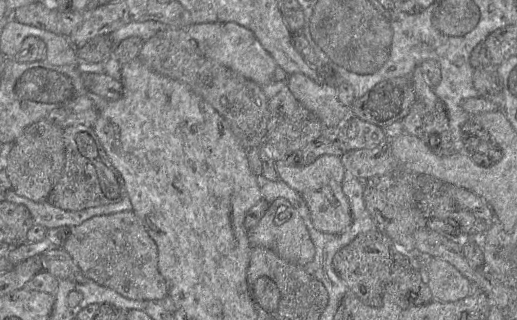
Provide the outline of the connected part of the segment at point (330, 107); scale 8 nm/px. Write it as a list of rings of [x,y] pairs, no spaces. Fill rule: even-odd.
[[[301,73],[289,75],[287,81],[294,97],[316,115],[324,127],[334,127],[352,116],[350,109],[340,103],[334,86],[316,82]]]

